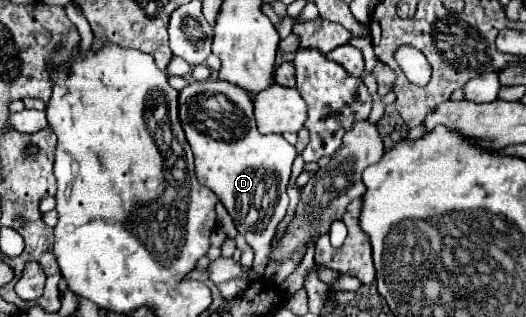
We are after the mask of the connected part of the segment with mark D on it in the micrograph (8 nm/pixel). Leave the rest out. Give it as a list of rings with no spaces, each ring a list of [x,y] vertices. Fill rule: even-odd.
[[[221,79],[203,83],[191,81],[181,89],[179,119],[195,155],[195,173],[199,183],[219,197],[233,217],[237,231],[253,249],[253,271],[265,271],[271,253],[271,239],[289,205],[287,183],[291,163],[297,155],[295,147],[289,145],[283,135],[261,135],[255,125],[253,101],[247,91]],[[209,99],[215,99],[219,107],[211,109]],[[241,109],[245,109],[245,115]],[[213,131],[219,133],[219,139],[209,137]]]

